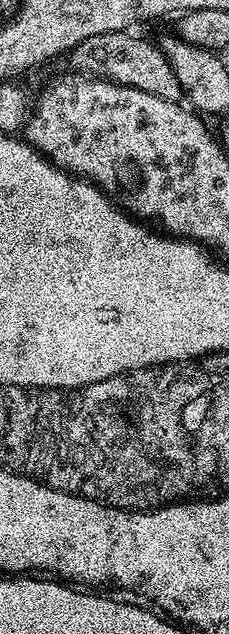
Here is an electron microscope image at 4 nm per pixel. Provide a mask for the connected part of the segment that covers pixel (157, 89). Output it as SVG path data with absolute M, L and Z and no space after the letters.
M122 31L95 35L86 38L70 52L72 64L77 73L87 74L92 78L112 80L115 84L125 84L131 88L142 90L146 94L154 94L158 98L179 101L182 96L180 82L166 54L155 43L143 40L140 36L131 36L131 31Z

